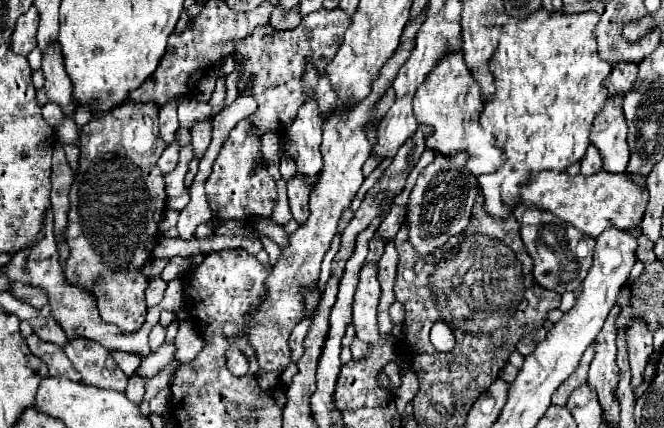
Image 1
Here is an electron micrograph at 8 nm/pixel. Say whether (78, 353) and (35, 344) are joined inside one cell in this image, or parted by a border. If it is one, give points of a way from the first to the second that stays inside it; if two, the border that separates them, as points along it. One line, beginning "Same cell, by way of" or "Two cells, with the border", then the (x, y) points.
Two cells, with the border (63, 348), (64, 354), (66, 354), (66, 356), (72, 361), (74, 368), (80, 375), (80, 380)

